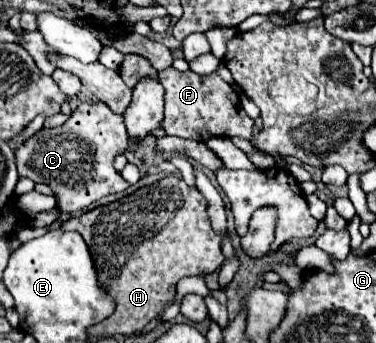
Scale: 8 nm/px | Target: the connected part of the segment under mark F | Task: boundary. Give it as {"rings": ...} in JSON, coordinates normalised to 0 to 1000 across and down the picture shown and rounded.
{"rings":[[[447,195],[420,213],[426,242],[436,248],[436,294],[441,294],[441,341],[431,353],[431,376],[447,394],[468,394],[484,405],[553,411],[559,399],[644,399],[670,405],[676,353],[654,335],[638,306],[638,283],[622,254],[606,248],[580,213],[564,219],[521,219],[511,207],[468,207]]]}

